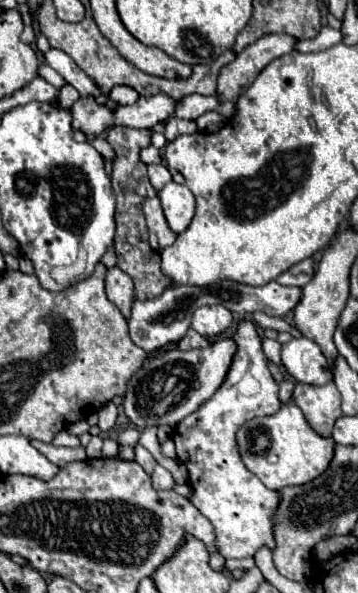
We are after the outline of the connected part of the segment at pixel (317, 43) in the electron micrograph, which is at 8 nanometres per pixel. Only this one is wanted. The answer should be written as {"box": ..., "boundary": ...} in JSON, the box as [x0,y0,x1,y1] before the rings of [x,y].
{"box":[297,25,341,53],"boundary":[[[325,25],[317,37],[307,39],[307,41],[299,41],[297,43],[297,51],[299,53],[313,53],[313,51],[325,51],[333,45],[341,43],[341,33],[329,25]]]}

